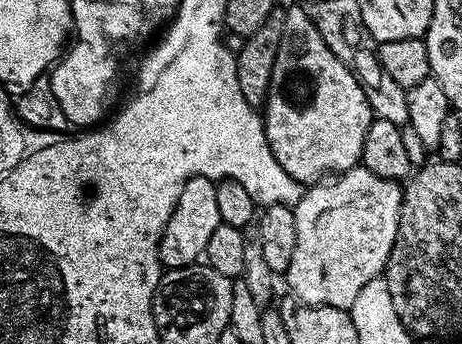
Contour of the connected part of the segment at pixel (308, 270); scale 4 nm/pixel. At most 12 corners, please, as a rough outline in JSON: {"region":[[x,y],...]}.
{"region":[[360,164],[293,207],[285,270],[306,306],[349,310],[382,277],[402,187]]}

